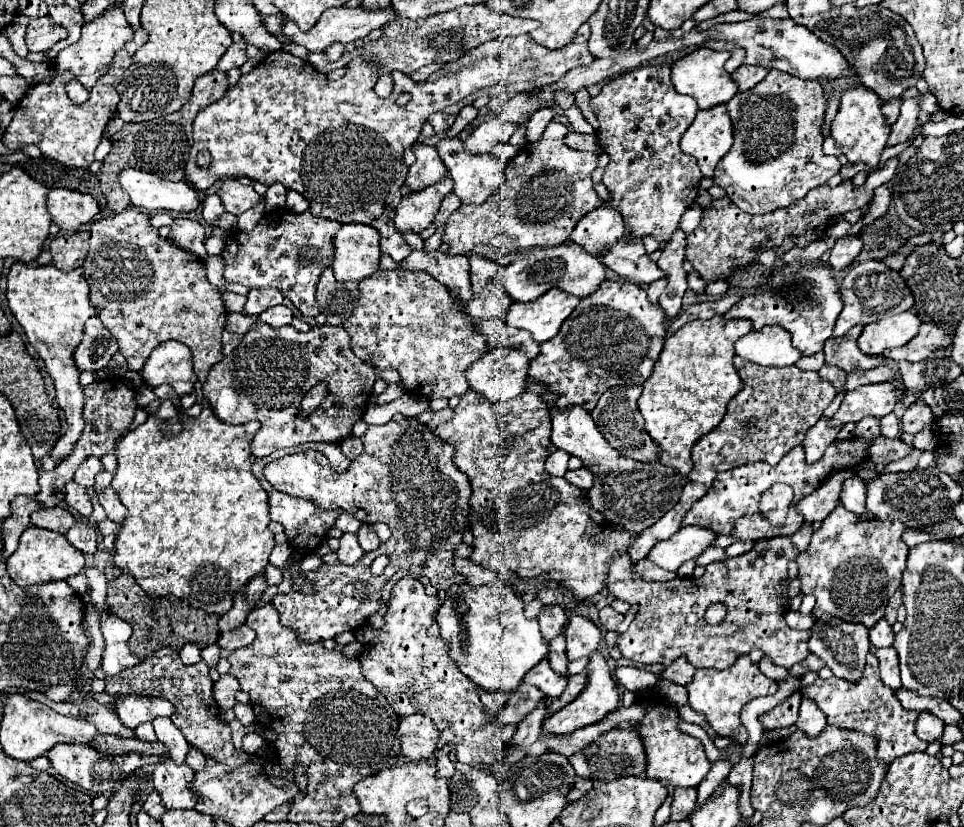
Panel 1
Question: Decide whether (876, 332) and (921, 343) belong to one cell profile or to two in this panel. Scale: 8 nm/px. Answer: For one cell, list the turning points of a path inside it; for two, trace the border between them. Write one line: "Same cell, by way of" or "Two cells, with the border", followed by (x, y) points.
Two cells, with the border (883, 355), (887, 349), (902, 347), (910, 342), (918, 334), (921, 323)

